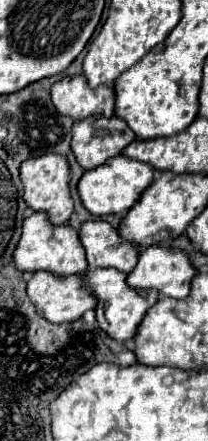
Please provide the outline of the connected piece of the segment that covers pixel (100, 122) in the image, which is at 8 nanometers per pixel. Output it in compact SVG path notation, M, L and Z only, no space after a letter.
M86 117L74 125L72 151L88 171L120 155L136 141L134 131L120 117Z

